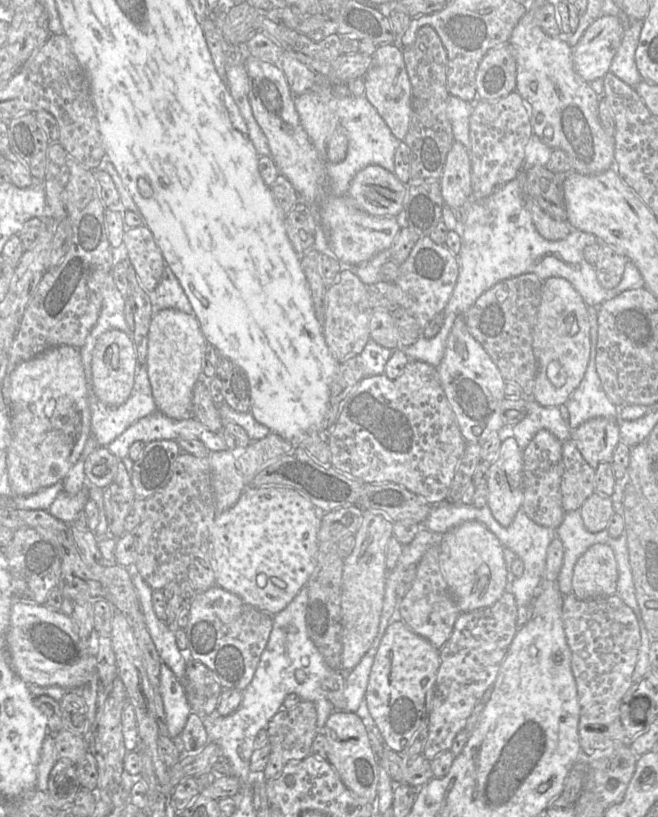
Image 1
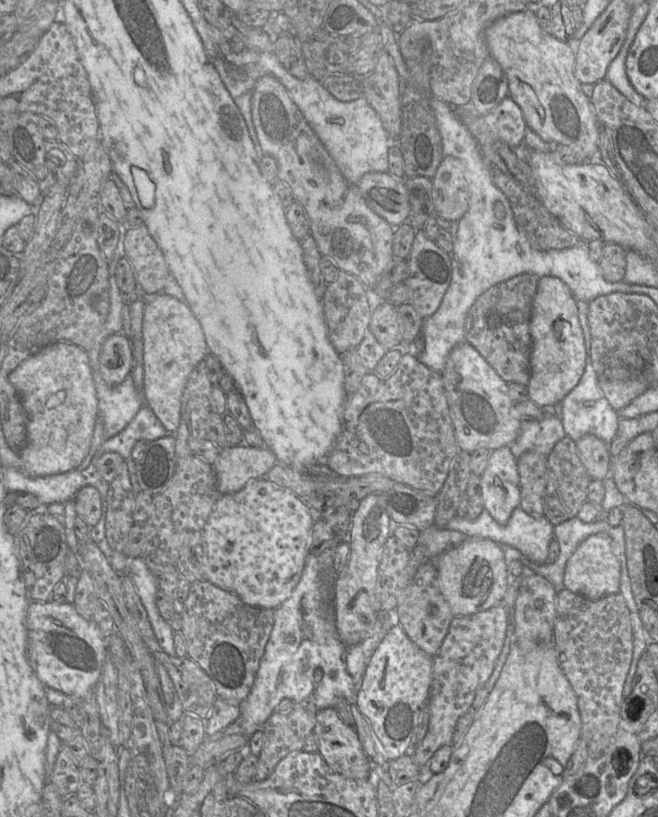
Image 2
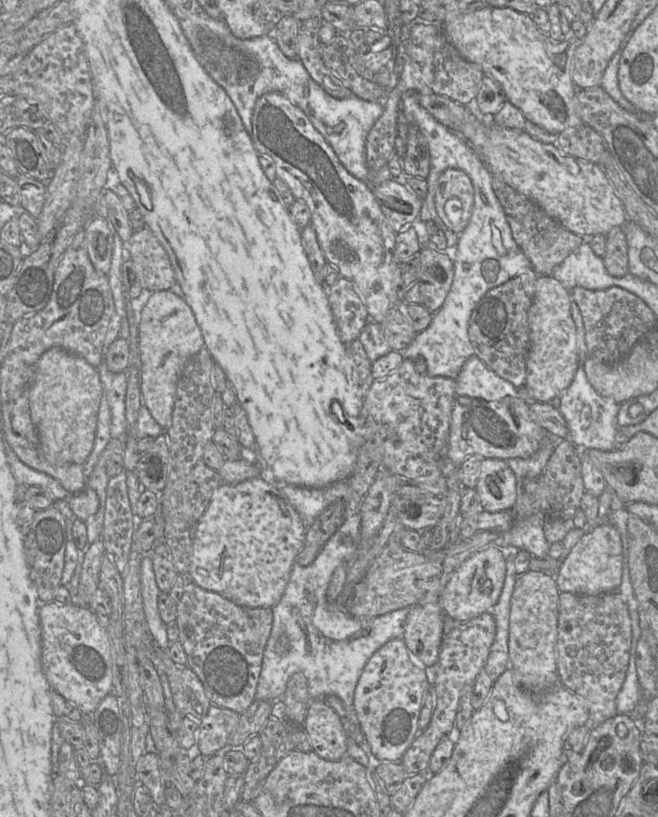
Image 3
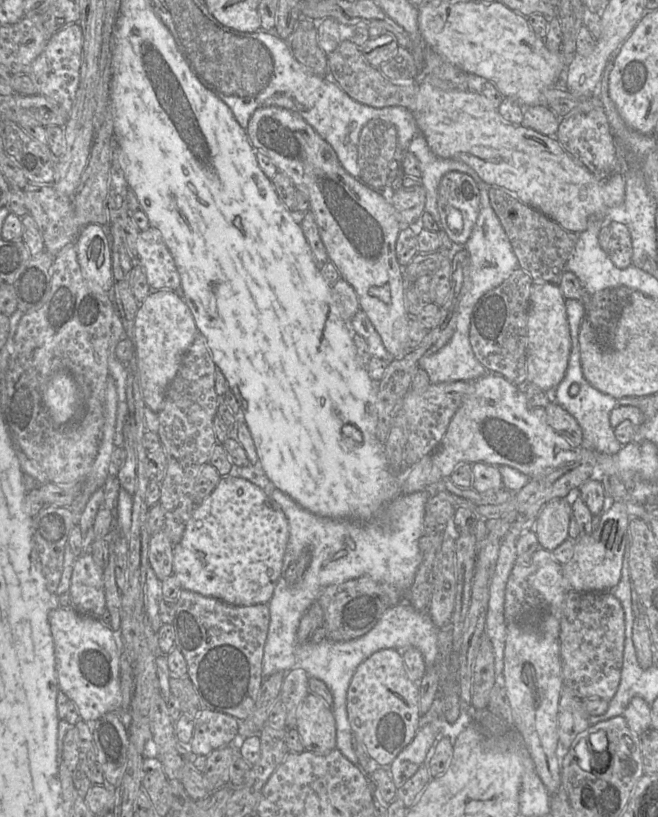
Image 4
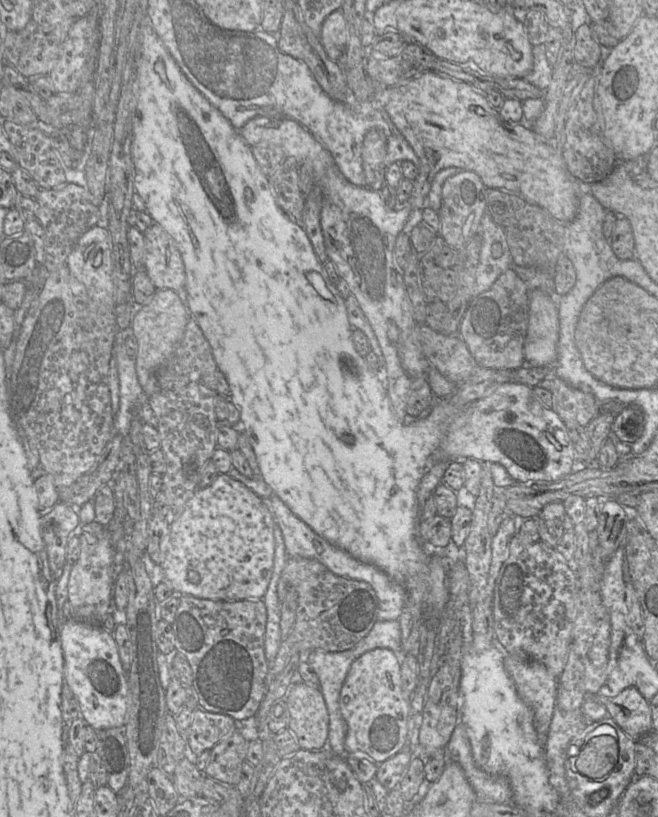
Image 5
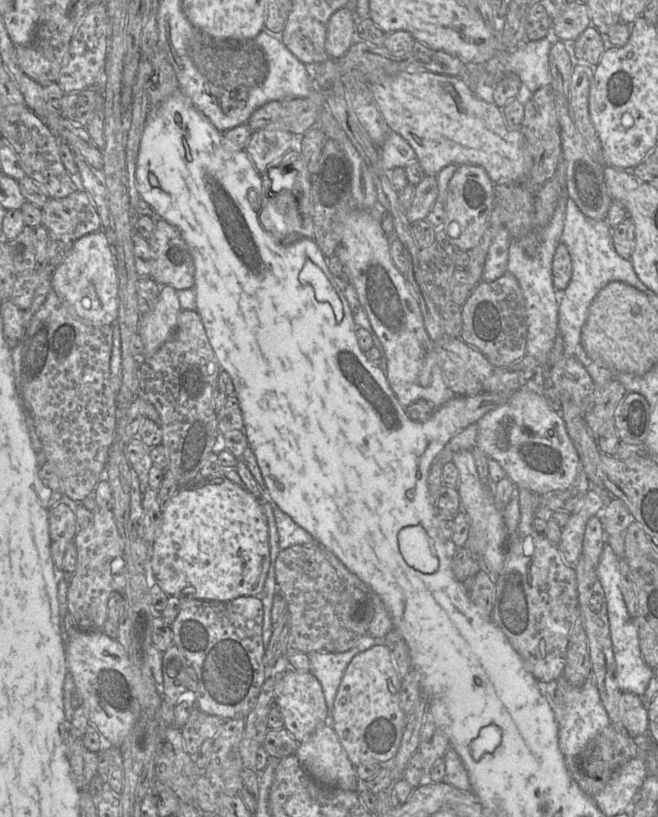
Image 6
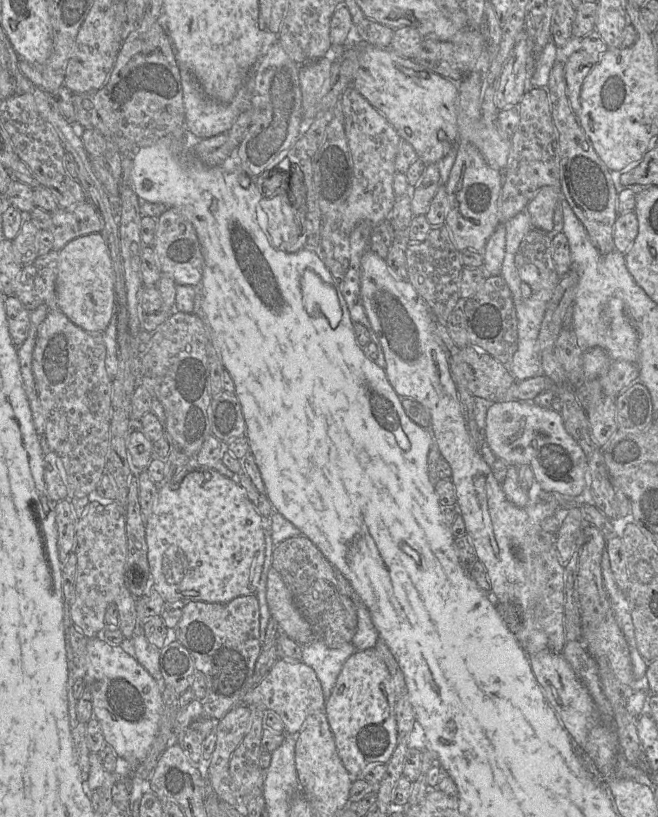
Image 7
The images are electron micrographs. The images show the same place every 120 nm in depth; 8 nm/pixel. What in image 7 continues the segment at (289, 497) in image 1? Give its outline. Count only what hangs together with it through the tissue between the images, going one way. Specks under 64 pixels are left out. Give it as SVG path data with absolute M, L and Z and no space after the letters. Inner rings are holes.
M190 462L171 480L158 485L157 502L152 514L145 520L145 529L148 563L152 574L152 586L164 598L165 602L183 600L185 602L203 601L207 603L227 603L240 596L255 594L265 561L265 536L261 517L249 500L245 490L239 484L221 475L214 469L199 466L195 462Z

